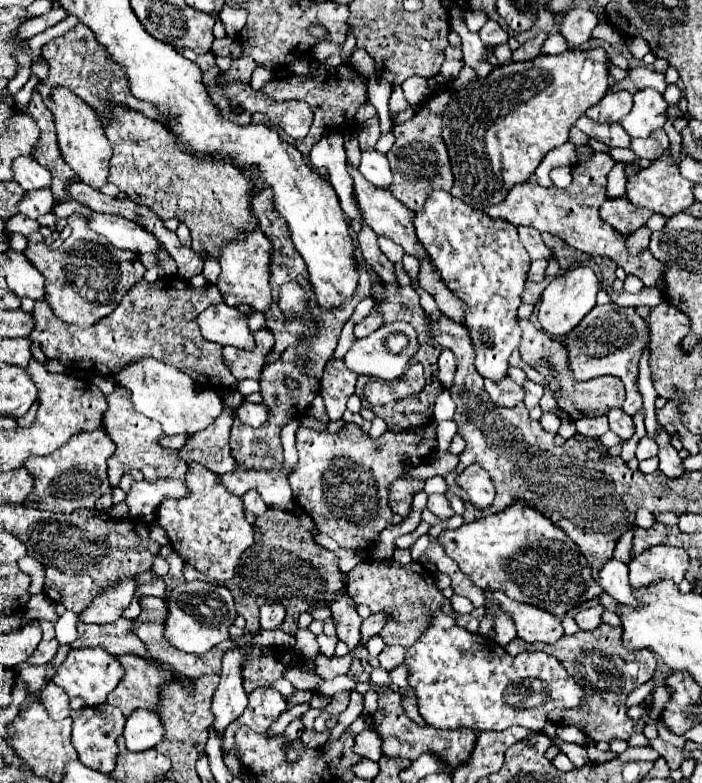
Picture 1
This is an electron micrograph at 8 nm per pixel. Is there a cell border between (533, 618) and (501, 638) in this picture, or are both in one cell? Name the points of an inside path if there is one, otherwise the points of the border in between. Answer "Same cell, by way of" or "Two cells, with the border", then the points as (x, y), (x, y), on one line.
Two cells, with the border (492, 619), (493, 607), (500, 605), (503, 613), (506, 613), (507, 617), (511, 617), (511, 621), (513, 621), (517, 630), (517, 636)

